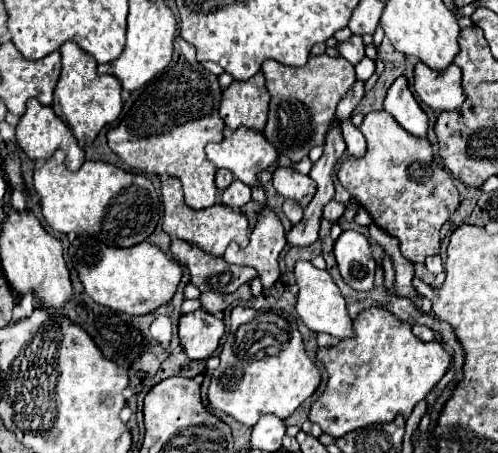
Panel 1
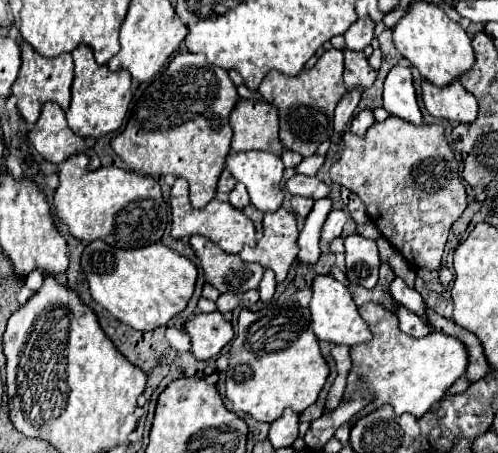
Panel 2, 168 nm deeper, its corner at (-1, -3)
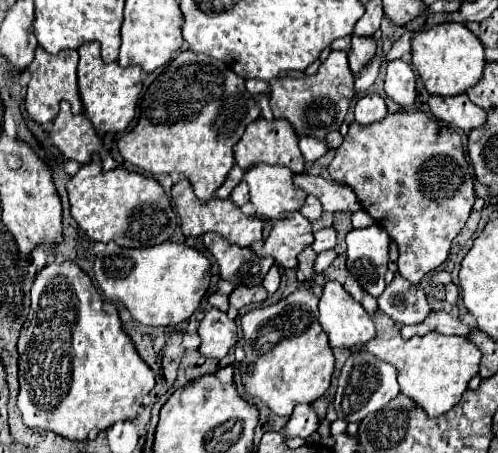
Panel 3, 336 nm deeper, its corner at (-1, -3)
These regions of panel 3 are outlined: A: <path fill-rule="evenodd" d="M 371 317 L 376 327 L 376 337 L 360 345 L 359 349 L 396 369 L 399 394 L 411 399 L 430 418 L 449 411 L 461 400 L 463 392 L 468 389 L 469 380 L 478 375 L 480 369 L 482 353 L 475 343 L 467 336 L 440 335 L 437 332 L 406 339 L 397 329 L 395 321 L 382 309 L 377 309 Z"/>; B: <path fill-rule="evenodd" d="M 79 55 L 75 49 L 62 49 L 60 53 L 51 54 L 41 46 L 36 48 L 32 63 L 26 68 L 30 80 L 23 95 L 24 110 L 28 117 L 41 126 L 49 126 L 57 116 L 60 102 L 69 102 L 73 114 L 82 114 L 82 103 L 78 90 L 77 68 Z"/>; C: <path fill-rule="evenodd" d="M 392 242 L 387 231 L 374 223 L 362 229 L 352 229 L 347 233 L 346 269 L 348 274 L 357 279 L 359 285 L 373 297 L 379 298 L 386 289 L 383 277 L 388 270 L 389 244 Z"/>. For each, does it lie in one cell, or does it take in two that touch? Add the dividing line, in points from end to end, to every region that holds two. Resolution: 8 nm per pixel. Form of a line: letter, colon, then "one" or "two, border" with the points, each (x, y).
A: one
B: one
C: one

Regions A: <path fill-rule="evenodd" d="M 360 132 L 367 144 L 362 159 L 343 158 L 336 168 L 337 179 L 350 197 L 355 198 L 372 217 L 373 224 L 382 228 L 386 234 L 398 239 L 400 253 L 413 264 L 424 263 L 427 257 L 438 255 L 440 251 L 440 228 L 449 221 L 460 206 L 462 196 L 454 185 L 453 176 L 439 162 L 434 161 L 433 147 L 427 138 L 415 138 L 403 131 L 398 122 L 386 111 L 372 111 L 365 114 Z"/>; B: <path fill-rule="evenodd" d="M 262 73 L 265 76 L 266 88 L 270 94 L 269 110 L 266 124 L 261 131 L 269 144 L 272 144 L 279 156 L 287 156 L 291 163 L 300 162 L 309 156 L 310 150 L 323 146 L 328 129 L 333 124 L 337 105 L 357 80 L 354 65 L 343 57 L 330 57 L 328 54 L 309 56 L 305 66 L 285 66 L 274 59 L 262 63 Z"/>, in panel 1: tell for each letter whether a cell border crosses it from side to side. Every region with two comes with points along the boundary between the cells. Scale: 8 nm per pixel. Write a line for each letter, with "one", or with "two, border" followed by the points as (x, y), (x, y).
A: one
B: one

